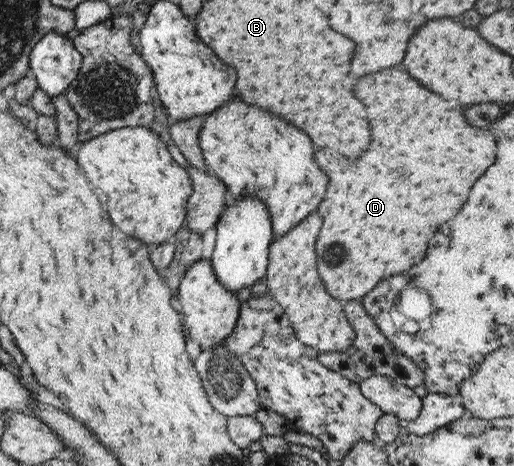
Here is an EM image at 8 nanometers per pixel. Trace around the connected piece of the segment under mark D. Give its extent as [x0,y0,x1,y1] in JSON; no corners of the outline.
[313,68,495,304]

